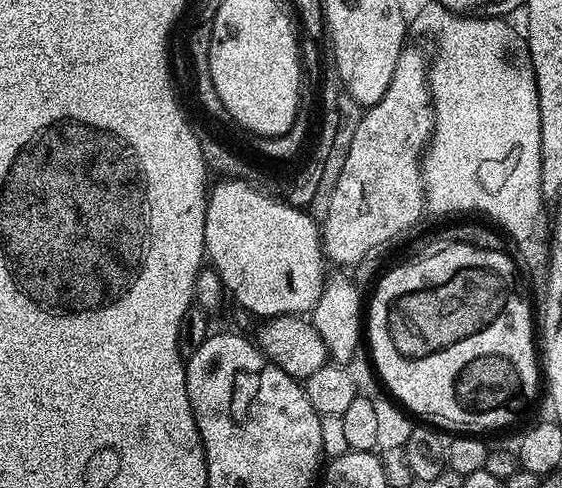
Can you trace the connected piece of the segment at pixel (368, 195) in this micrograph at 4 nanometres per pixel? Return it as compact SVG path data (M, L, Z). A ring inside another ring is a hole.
M403 48L384 99L363 112L332 194L328 217L321 222L322 247L333 264L357 266L368 251L381 250L424 214L422 154L434 132L434 106L430 104L427 54L410 48Z

